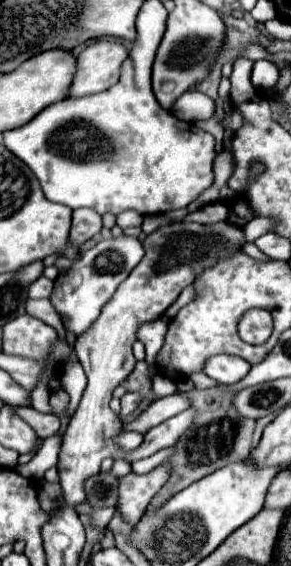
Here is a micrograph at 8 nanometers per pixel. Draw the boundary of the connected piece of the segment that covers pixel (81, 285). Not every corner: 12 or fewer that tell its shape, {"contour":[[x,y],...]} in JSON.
{"contour":[[135,236],[101,240],[59,274],[51,302],[83,334],[143,258]]}

